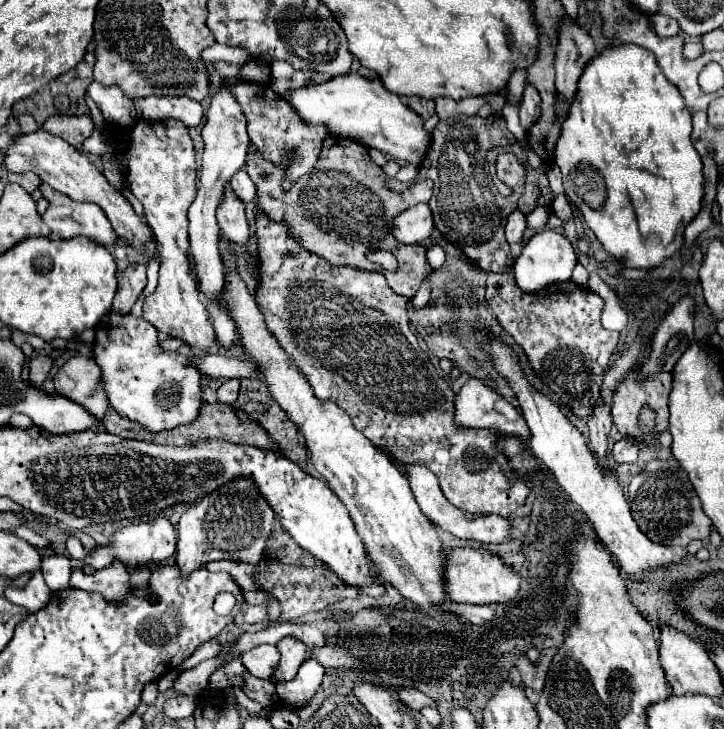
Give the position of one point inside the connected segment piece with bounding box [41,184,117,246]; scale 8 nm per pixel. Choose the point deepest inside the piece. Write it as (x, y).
(67, 218)

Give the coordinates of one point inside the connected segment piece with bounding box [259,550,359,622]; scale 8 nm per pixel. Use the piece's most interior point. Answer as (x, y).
(299, 590)

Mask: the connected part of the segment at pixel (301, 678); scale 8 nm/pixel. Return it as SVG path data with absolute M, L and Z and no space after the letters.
M307 658L293 680L277 684L277 694L285 704L305 706L319 690L323 674L325 668L315 658Z

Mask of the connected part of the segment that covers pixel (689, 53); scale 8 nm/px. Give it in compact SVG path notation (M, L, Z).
M689 40L685 46L683 46L683 56L693 60L693 58L699 58L701 56L701 42L699 40Z

